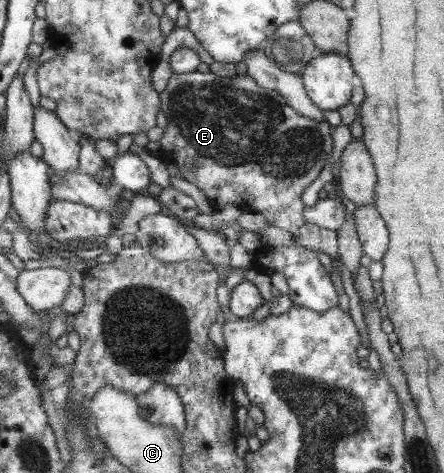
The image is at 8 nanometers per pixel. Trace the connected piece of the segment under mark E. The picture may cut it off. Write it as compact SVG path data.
M211 71L200 73L172 74L166 89L160 94L163 100L161 111L168 119L168 129L157 146L167 160L178 166L178 175L196 185L215 210L228 203L242 212L256 212L263 215L270 226L288 231L296 246L310 251L326 253L338 258L339 240L337 233L315 224L306 223L302 217L302 191L320 175L332 157L332 131L328 123L308 119L300 115L280 95L280 92L262 89L251 76L216 76Z

